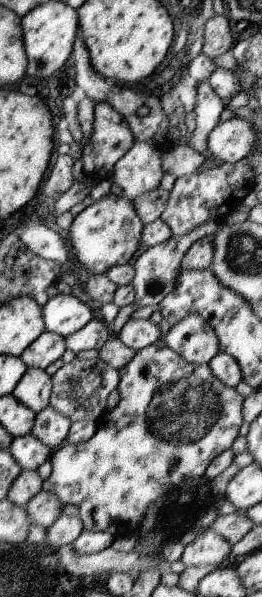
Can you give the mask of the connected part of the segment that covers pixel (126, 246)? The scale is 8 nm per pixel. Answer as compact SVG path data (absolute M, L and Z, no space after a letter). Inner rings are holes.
M110 193L74 217L69 235L79 263L91 275L99 275L105 274L111 267L129 263L141 243L143 228L142 219L137 215L131 200Z

